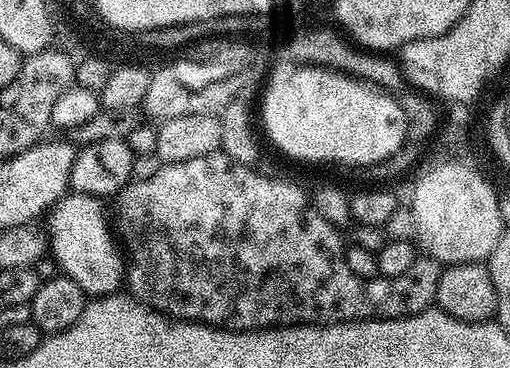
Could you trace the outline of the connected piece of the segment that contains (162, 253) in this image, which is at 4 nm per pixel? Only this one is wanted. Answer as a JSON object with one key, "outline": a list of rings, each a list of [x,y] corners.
{"outline":[[[223,154],[203,156],[186,164],[169,164],[161,167],[155,175],[129,183],[119,197],[118,203],[120,203],[120,228],[124,231],[122,244],[126,249],[127,291],[141,304],[155,308],[157,312],[163,312],[165,316],[170,316],[174,320],[210,324],[213,328],[234,332],[255,332],[262,328],[279,328],[297,324],[319,326],[354,320],[400,320],[403,316],[417,316],[419,312],[426,312],[436,304],[437,277],[431,276],[428,272],[413,270],[393,280],[358,278],[344,261],[346,244],[340,241],[341,233],[333,228],[330,222],[326,222],[326,218],[317,214],[310,203],[307,191],[304,193],[298,185],[287,184],[284,180],[271,180],[268,176],[259,176],[249,165],[235,164],[229,156]]]}

